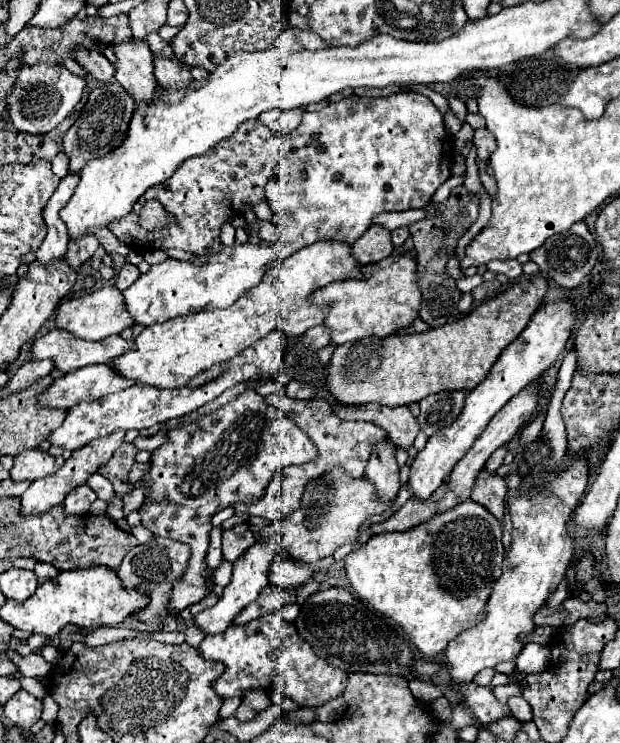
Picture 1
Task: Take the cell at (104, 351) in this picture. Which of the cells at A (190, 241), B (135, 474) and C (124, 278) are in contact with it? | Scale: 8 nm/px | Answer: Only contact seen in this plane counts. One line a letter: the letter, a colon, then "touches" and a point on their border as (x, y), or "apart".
A: apart
B: apart
C: apart

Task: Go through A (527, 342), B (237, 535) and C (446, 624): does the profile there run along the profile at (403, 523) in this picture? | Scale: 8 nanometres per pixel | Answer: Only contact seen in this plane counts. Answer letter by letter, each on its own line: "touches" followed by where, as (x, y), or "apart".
A: touches (432, 495)
B: apart
C: touches (406, 530)

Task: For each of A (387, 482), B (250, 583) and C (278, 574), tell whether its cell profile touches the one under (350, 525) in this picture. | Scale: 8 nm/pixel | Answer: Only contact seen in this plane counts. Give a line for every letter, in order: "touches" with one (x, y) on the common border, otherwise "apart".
A: touches (377, 491)
B: touches (268, 536)
C: touches (296, 560)

